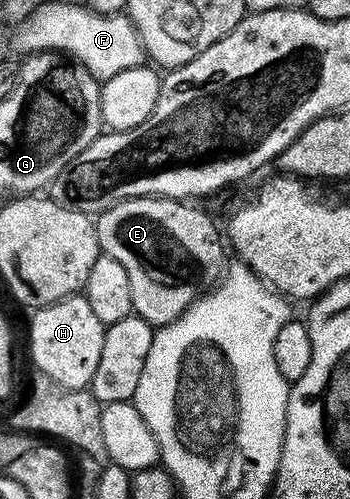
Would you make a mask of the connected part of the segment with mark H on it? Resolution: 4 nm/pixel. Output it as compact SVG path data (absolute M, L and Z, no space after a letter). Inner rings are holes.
M80 293L70 295L61 301L51 303L48 307L38 308L31 319L31 359L35 362L35 371L49 376L62 387L86 388L90 384L93 373L97 373L97 361L101 358L101 341L105 325L97 321L93 308L89 306L87 296Z

